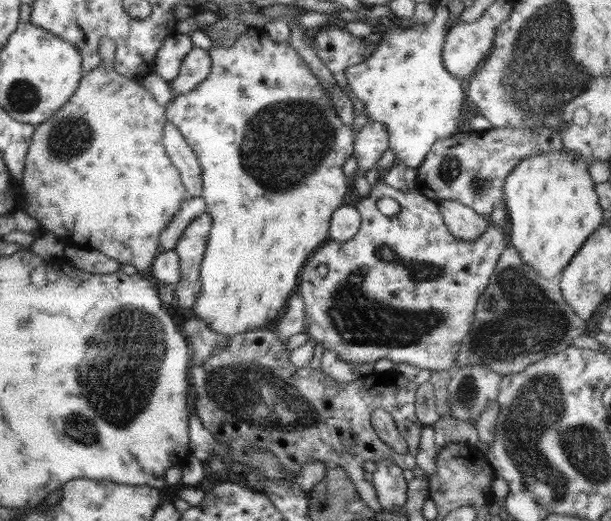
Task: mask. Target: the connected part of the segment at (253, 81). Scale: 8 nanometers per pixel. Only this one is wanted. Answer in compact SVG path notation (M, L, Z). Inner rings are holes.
M249 28L248 32L237 38L233 46L225 48L219 44L212 44L208 52L212 63L208 77L188 94L175 95L173 102L165 108L165 118L166 122L172 122L177 127L199 160L199 167L202 170L200 197L206 202L206 213L212 218L212 229L200 266L201 294L197 296L197 302L192 309L195 316L206 323L213 332L222 336L236 336L236 334L253 332L258 328L265 329L265 326L273 324L273 320L282 315L288 299L297 291L302 266L329 238L332 214L344 204L347 181L343 167L353 155L355 134L352 128L339 118L337 111L332 107L329 94L319 83L319 79L311 73L307 63L289 44L273 41L262 30Z

